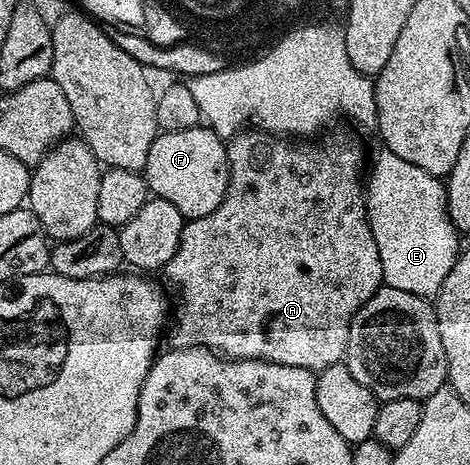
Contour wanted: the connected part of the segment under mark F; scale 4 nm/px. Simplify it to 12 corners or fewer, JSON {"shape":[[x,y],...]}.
{"shape":[[205,125],[148,149],[151,196],[199,219],[224,201],[227,144]]}

